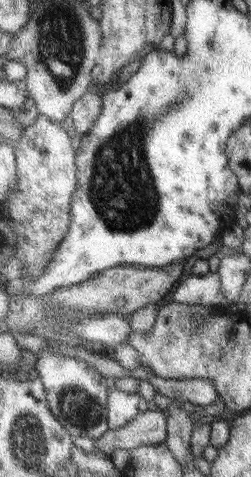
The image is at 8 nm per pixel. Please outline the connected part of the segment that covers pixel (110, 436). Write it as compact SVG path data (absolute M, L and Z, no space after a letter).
M159 408L138 414L131 422L117 429L106 430L94 439L96 450L110 457L117 448L131 450L138 446L163 443L167 434L166 413Z

